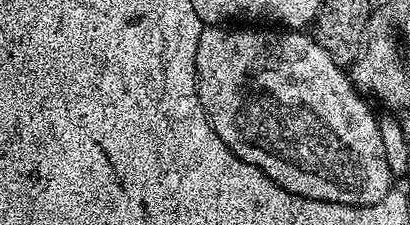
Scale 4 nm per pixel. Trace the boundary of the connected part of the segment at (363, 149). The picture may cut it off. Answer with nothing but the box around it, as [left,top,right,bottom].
[194,25,394,207]

